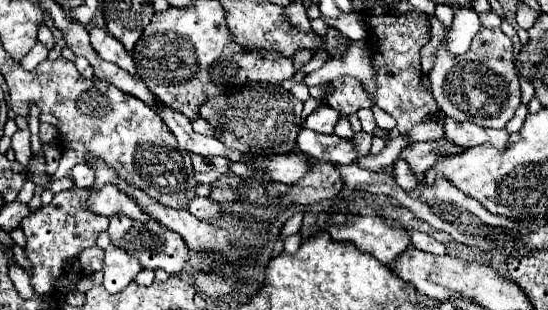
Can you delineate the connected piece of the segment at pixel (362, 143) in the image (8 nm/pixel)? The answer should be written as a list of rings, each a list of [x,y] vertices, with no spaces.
[[[359,131],[359,133],[353,135],[351,141],[353,141],[353,145],[355,145],[355,149],[357,149],[359,155],[367,155],[369,153],[369,149],[371,149],[371,135],[369,133]]]

